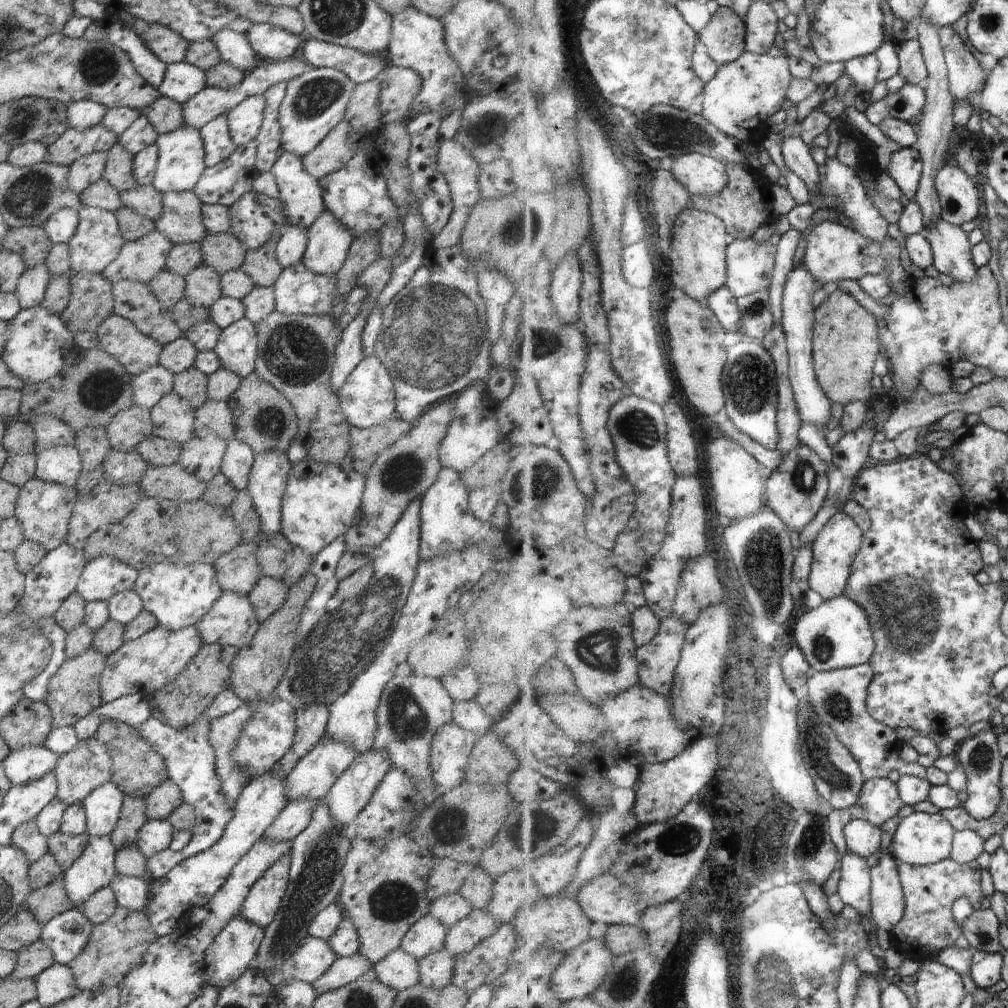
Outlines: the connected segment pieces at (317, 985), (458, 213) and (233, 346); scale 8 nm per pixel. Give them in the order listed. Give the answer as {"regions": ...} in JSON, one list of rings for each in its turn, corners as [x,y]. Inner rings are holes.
{"regions":[[[[358,953],[351,957],[338,957],[334,960],[334,964],[332,964],[328,972],[324,972],[310,986],[314,986],[314,990],[321,995],[346,986],[346,984],[356,980],[356,978],[360,978],[362,974],[366,974],[372,969],[372,966],[373,964],[366,962],[366,958]]],[[[454,139],[446,140],[446,142],[442,142],[439,145],[437,163],[438,170],[444,175],[452,197],[452,214],[446,226],[435,237],[432,237],[430,242],[432,246],[436,247],[436,250],[442,250],[442,248],[452,248],[461,243],[462,228],[464,228],[472,208],[481,199],[479,185],[480,165]]],[[[246,317],[222,329],[214,347],[220,366],[241,379],[254,373],[258,358],[258,339],[253,322]]]]}

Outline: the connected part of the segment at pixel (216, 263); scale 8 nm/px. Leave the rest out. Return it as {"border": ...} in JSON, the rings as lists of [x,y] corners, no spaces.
{"border":[[[229,232],[224,234],[206,234],[202,238],[202,262],[219,275],[239,270],[246,250],[240,241]]]}

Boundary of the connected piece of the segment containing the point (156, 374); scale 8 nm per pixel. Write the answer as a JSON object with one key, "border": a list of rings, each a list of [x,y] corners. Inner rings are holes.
{"border":[[[158,364],[137,375],[131,375],[130,386],[134,405],[151,409],[170,394],[175,386],[175,374]]]}

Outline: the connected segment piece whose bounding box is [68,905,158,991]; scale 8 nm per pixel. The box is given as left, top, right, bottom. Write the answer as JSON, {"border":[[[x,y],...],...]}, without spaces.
{"border":[[[117,905],[114,914],[106,922],[92,926],[84,950],[68,964],[81,991],[118,987],[128,972],[142,966],[142,958],[158,936],[154,934],[150,922],[143,911],[128,910]]]}

